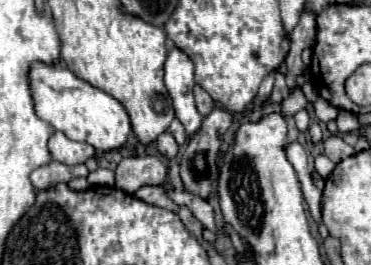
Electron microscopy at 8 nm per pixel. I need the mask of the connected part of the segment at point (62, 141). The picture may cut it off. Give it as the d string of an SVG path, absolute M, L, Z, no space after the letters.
M55 132L53 138L49 138L49 150L53 160L63 162L67 166L85 164L91 156L95 156L95 148L83 142L73 142L65 134Z

